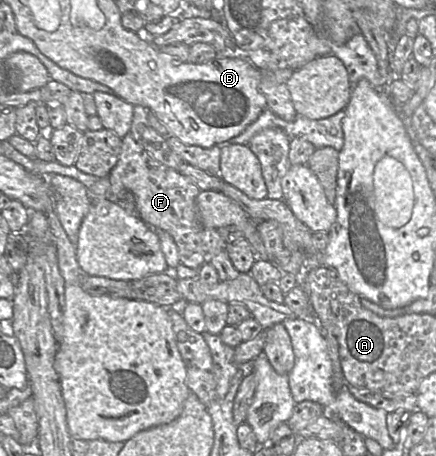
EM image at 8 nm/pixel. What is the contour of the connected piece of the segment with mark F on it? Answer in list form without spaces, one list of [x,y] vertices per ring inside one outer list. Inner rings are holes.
[[[129,132],[121,139],[121,151],[108,176],[111,193],[129,190],[135,197],[136,214],[153,229],[161,229],[175,241],[180,263],[199,270],[206,262],[202,247],[203,225],[197,211],[199,187],[187,176],[156,161]]]

